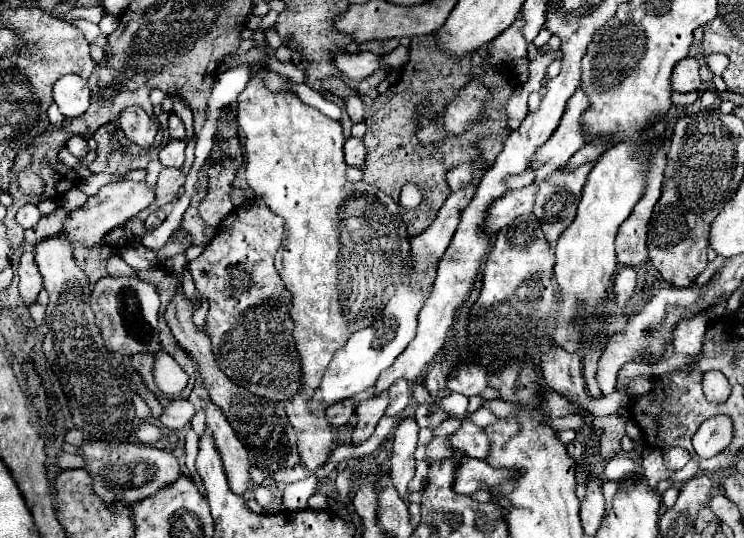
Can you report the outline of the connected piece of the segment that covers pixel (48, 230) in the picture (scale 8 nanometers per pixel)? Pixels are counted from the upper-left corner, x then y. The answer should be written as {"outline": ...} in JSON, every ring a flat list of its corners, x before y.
{"outline":[[56,208,52,214,42,216,40,222,36,224,36,230,26,232,26,242,34,246,36,242,40,242,40,238,46,238,46,236,52,236,52,234,60,232,66,216,68,216,68,210,64,210,64,208]]}

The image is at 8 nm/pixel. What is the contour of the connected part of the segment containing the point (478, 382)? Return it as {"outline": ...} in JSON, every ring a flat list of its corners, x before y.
{"outline":[[458,366,458,376,448,380,448,388,470,398,488,388,488,376,480,366]]}

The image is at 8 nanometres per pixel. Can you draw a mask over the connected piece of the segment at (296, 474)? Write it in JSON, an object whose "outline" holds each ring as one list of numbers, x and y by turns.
{"outline":[[296,465,294,467,281,468,278,472,271,474,271,477,278,482,293,483,308,477,310,471,302,465]]}

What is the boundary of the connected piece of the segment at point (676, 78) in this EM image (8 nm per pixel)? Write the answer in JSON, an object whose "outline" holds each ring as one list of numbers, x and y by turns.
{"outline":[[684,58,680,60,672,70,672,88,676,92,694,92,700,88,700,74,698,74,698,60,696,58]]}

